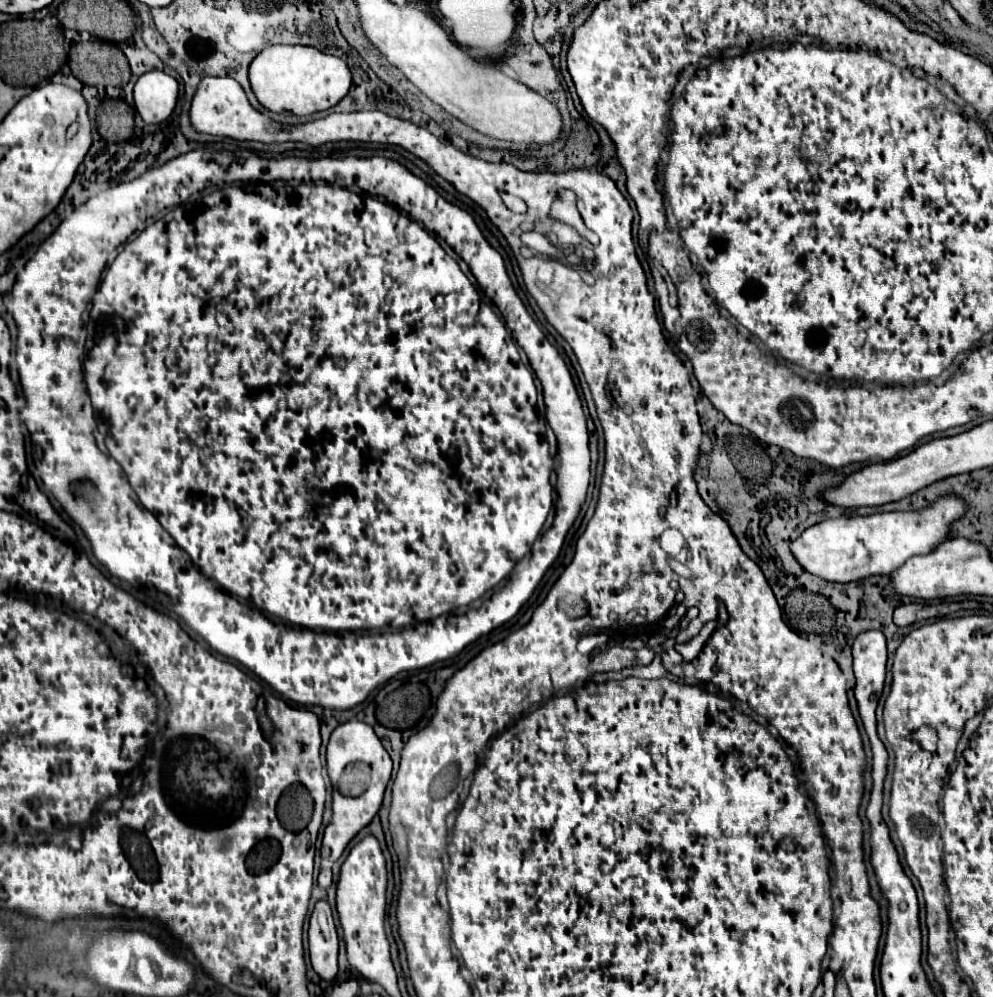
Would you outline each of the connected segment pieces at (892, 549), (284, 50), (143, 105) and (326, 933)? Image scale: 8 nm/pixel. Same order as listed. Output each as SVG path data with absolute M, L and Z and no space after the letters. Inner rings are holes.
M945 495L937 499L931 507L921 511L905 511L905 513L875 513L875 515L853 515L853 517L837 517L837 519L825 519L821 523L811 525L805 529L793 543L791 553L797 559L797 563L809 571L811 575L817 575L825 581L835 583L851 583L861 581L871 575L889 575L893 569L903 565L913 555L923 555L933 551L941 541L947 539L947 533L951 529L951 523L959 519L965 513L965 503L955 495Z
M271 45L263 49L249 67L249 83L257 101L273 111L291 111L305 117L335 107L351 87L351 71L339 57L303 45Z
M163 71L141 75L133 89L135 111L147 125L163 123L175 109L179 95L177 81Z
M317 902L311 914L319 924L309 924L309 957L315 973L323 981L333 981L338 974L339 939L333 912L327 902Z

